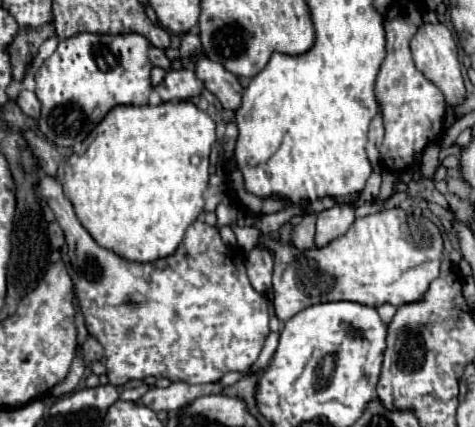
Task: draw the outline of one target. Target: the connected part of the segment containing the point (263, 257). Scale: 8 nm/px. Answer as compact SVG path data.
M253 248L247 256L247 276L251 286L265 294L271 290L271 274L273 274L273 258L265 248Z

